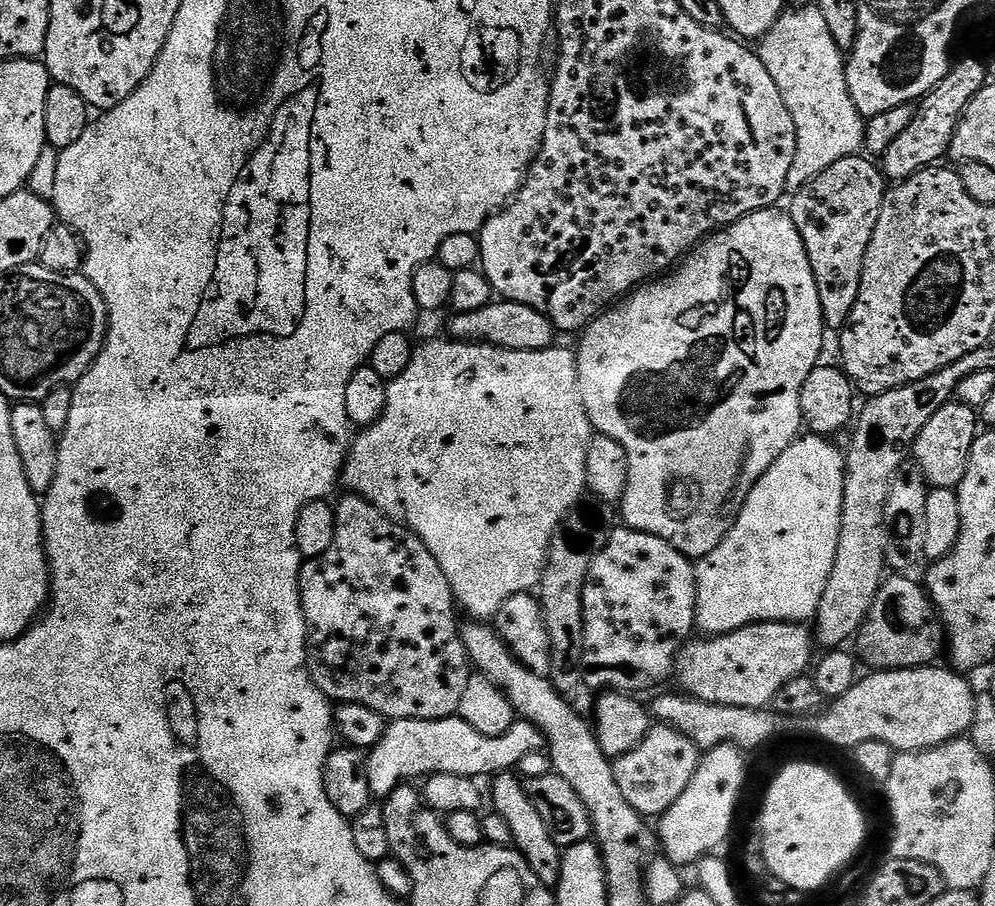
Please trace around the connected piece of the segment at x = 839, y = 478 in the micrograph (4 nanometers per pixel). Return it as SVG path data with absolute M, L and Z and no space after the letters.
M811 434L797 436L782 454L758 478L750 490L734 526L710 554L695 561L696 622L695 627L708 636L721 636L748 624L766 620L808 622L815 617L818 602L826 594L838 538L842 530L842 494L844 493L844 458L831 439Z

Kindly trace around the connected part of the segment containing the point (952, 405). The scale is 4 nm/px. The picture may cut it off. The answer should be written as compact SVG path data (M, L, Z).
M950 402L922 426L916 443L910 452L916 467L922 470L925 481L932 488L959 488L962 478L966 478L966 466L970 466L970 450L978 435L978 412L969 404Z

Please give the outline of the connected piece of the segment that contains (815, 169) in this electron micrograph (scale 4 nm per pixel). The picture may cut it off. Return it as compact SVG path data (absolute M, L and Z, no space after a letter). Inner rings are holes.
M815 3L805 8L786 10L758 41L762 66L770 70L790 118L794 118L796 149L794 163L786 178L786 189L794 194L814 177L842 158L857 155L864 148L865 117L857 110L846 82L846 56L827 27Z

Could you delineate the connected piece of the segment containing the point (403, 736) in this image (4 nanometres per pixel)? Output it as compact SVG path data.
M459 715L447 716L441 720L393 720L387 725L382 738L367 753L366 778L370 778L370 790L373 797L386 798L395 788L405 782L416 782L421 778L438 774L462 774L473 778L491 778L501 772L513 771L531 752L545 747L544 736L529 720L517 719L515 724L498 738L490 738L486 734L478 734L470 722L461 720Z

